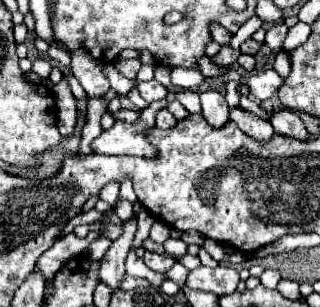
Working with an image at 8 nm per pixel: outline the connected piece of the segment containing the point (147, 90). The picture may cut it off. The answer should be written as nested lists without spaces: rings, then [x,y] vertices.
[[[156,80],[140,82],[140,84],[138,84],[138,92],[140,92],[140,96],[142,96],[146,102],[164,100],[164,98],[166,98],[166,94],[168,94],[168,90],[166,90],[160,82],[156,82]]]

